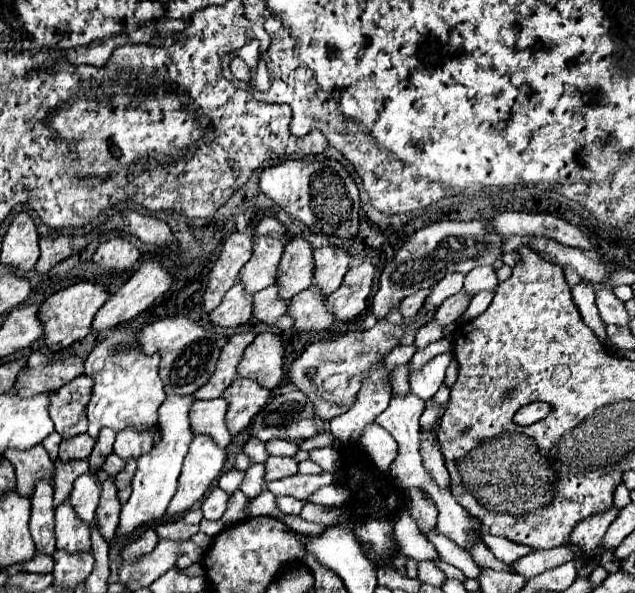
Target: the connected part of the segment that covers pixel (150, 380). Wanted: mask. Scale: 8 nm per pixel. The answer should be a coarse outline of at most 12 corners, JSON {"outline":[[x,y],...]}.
{"outline":[[129,324],[85,360],[97,438],[109,426],[155,426],[161,356],[147,356]]}

